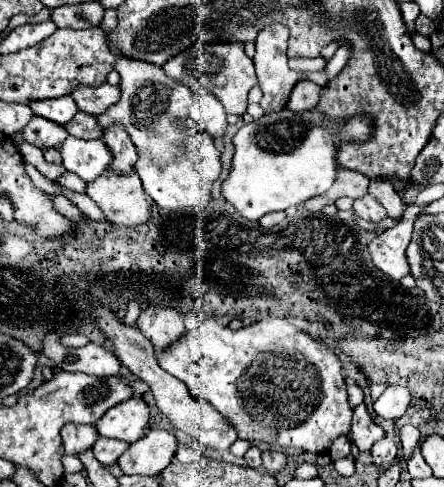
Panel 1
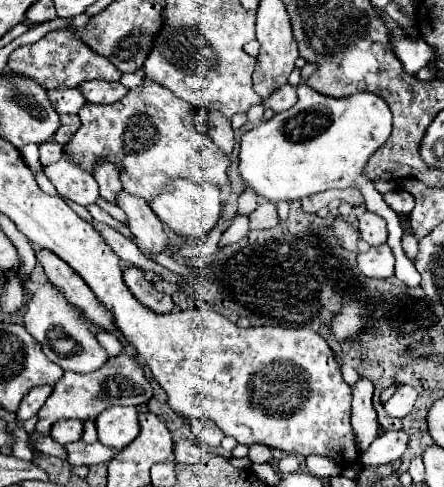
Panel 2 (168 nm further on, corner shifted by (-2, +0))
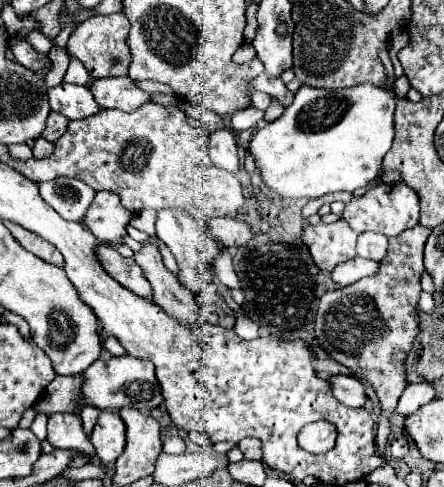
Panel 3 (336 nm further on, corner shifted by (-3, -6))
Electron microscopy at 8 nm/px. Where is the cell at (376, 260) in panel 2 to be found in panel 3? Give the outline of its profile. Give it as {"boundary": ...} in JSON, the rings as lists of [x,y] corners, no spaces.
{"boundary":[[[356,256],[350,262],[336,266],[332,272],[332,280],[338,286],[350,286],[350,284],[354,284],[366,276],[374,276],[378,272],[378,266],[380,266],[380,262],[370,262],[370,260]]]}

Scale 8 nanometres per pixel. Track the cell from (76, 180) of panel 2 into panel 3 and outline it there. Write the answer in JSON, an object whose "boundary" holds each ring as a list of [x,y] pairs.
{"boundary":[[[54,178],[40,186],[40,196],[46,198],[46,202],[66,220],[80,222],[82,214],[90,208],[90,202],[94,200],[94,190],[86,186],[84,182],[76,178]]]}

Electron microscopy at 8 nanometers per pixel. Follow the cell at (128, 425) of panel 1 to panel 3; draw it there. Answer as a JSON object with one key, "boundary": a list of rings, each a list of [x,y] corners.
{"boundary":[[[102,412],[92,434],[90,442],[96,448],[102,464],[114,464],[124,450],[126,444],[126,424],[122,422],[118,412]]]}

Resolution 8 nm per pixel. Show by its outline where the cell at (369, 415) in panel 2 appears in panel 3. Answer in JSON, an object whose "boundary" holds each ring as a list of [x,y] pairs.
{"boundary":[[[338,374],[334,376],[332,380],[332,392],[334,396],[344,404],[344,406],[350,406],[350,408],[364,408],[364,402],[366,402],[366,392],[364,392],[364,386],[352,378],[352,376],[344,376],[344,374]]]}

